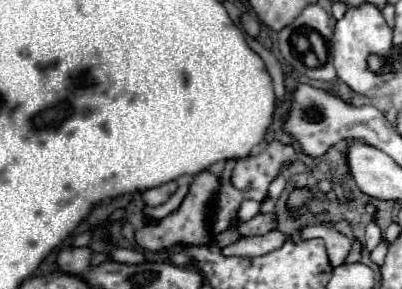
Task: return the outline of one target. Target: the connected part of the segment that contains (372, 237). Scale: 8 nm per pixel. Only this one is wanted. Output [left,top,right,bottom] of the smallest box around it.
[365,218,381,252]

